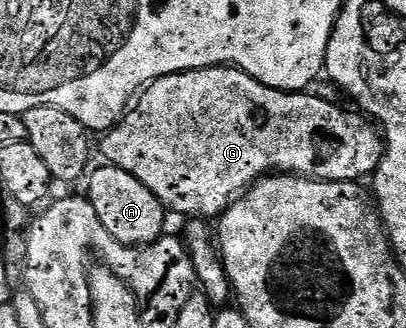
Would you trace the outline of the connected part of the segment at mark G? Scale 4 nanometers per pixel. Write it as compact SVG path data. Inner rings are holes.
M232 66L196 68L148 85L120 122L100 137L101 152L108 163L139 178L170 213L178 212L184 218L217 218L262 176L292 174L307 180L350 182L360 181L360 176L372 177L385 153L385 141L364 115L343 109L341 104L323 102L308 91L280 92L263 86Z

